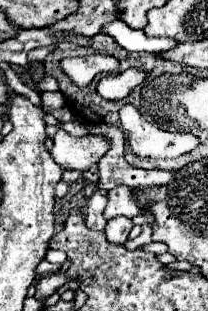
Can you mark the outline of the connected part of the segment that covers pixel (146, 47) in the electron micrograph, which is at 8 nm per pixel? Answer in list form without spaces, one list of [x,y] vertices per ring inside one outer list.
[[[121,20],[103,26],[103,32],[109,34],[121,48],[125,48],[129,52],[161,54],[161,52],[173,50],[179,44],[179,42],[175,42],[171,38],[149,38],[143,30],[135,30],[135,28],[127,26]]]

